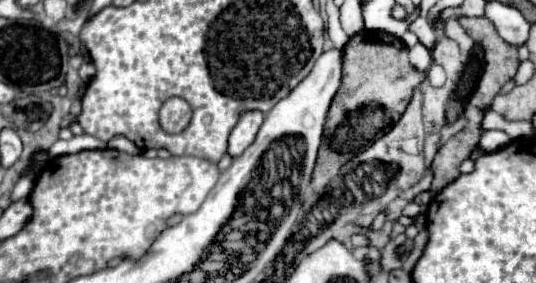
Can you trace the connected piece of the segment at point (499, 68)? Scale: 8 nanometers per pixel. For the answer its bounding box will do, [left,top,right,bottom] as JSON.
[457,16,519,110]

